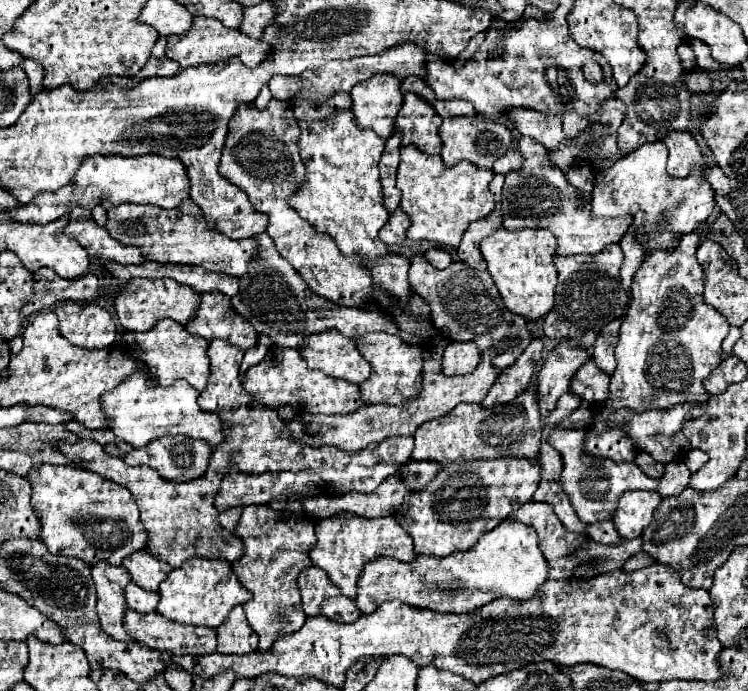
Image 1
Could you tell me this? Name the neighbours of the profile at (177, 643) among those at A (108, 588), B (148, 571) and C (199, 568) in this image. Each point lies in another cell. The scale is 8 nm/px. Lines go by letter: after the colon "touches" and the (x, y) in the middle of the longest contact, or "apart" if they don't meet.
A: touches (124, 627)
B: apart
C: touches (184, 623)

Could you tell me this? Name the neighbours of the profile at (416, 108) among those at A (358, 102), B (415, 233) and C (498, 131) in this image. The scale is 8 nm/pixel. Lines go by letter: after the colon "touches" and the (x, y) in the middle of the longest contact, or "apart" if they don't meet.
A: touches (397, 113)
B: touches (419, 149)
C: touches (440, 137)

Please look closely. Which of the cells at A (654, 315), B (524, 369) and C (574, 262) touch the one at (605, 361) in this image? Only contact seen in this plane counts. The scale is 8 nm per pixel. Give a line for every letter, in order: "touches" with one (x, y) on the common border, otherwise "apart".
A: touches (615, 344)
B: apart
C: touches (601, 330)

